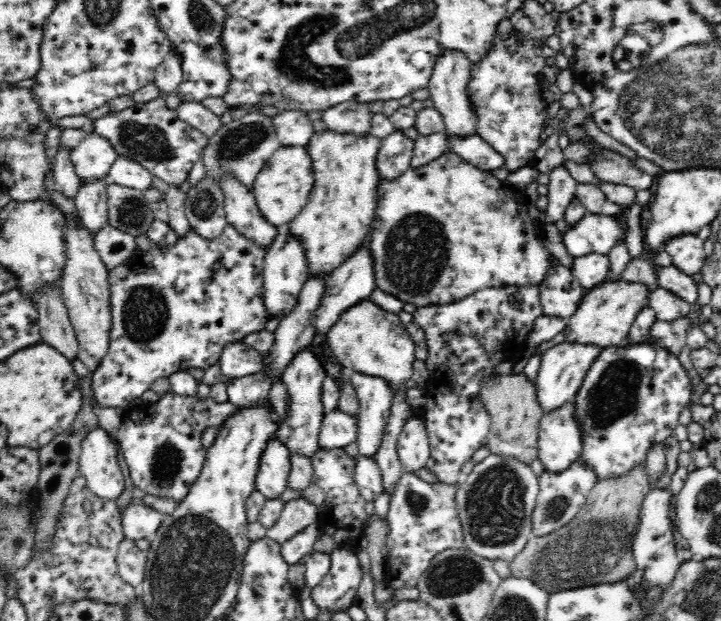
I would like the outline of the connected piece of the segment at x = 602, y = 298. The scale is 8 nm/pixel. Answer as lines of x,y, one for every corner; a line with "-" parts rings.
606,280
601,285
587,290
578,308
571,314
565,324
564,340
568,344
585,344
596,348
616,346
629,334
630,325
638,311
646,306
646,298
650,292
648,286
635,282
614,282

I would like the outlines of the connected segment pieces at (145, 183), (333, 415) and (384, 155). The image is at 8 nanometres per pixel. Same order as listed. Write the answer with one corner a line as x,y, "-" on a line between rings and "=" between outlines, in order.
119,157
109,171
108,179
120,186
146,192
153,187
153,175
130,159
=
336,409
325,413
319,434
320,448
343,448
357,439
357,416
=
400,131
385,138
377,157
380,178
392,180
409,170
414,146
415,142

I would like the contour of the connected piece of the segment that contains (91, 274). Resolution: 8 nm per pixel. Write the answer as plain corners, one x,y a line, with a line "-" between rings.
66,222
66,264
63,268
61,294
64,299
68,311
68,318
73,326
78,344
78,359
88,368
88,370
96,370
96,367
102,362
102,358
106,356
110,344
110,328
112,328
111,308
110,308
110,293
107,278
109,268
103,263
101,256
93,247
94,242
90,240
90,233
83,224
76,227
72,223

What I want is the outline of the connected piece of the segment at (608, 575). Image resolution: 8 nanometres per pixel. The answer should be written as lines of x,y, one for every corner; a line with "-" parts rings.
638,464
626,476
597,482
579,513
567,525
544,536
530,537
525,550
508,563
513,577
528,578
552,595
630,576
636,568
630,543
637,529
642,501
650,491
645,464

